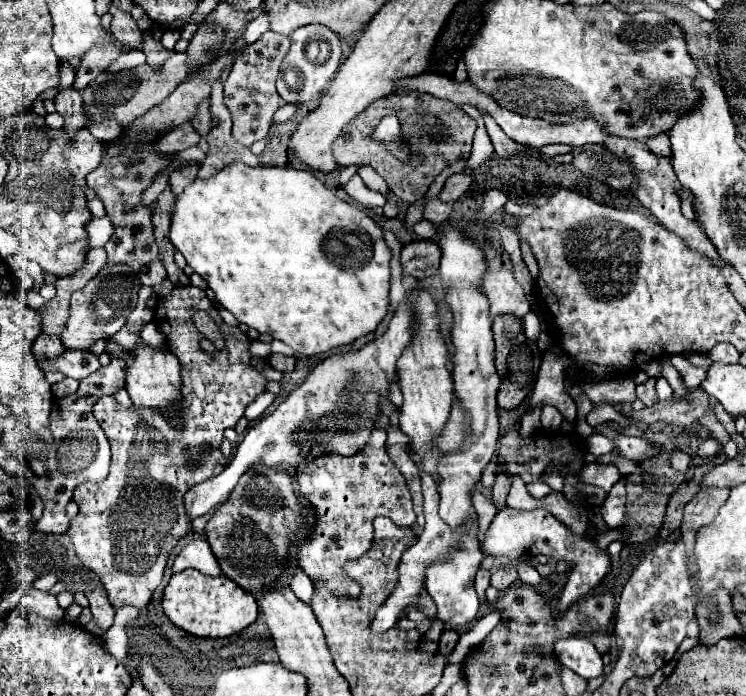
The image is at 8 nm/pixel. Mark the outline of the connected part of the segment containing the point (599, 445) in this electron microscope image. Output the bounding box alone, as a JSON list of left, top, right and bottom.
[586,433,614,457]

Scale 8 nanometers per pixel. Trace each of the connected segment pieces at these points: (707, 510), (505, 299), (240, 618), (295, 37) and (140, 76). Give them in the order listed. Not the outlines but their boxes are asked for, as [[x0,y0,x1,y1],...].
[[682,487,730,555],[482,267,532,319],[162,569,258,637],[276,25,342,105],[82,53,190,127]]

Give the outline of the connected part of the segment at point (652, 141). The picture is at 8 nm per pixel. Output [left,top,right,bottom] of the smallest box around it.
[646,133,670,157]

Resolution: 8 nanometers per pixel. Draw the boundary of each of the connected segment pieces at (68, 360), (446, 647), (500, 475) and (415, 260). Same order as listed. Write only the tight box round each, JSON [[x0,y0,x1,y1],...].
[[40,351,98,379],[438,629,458,657],[492,463,510,511],[400,241,440,279]]

